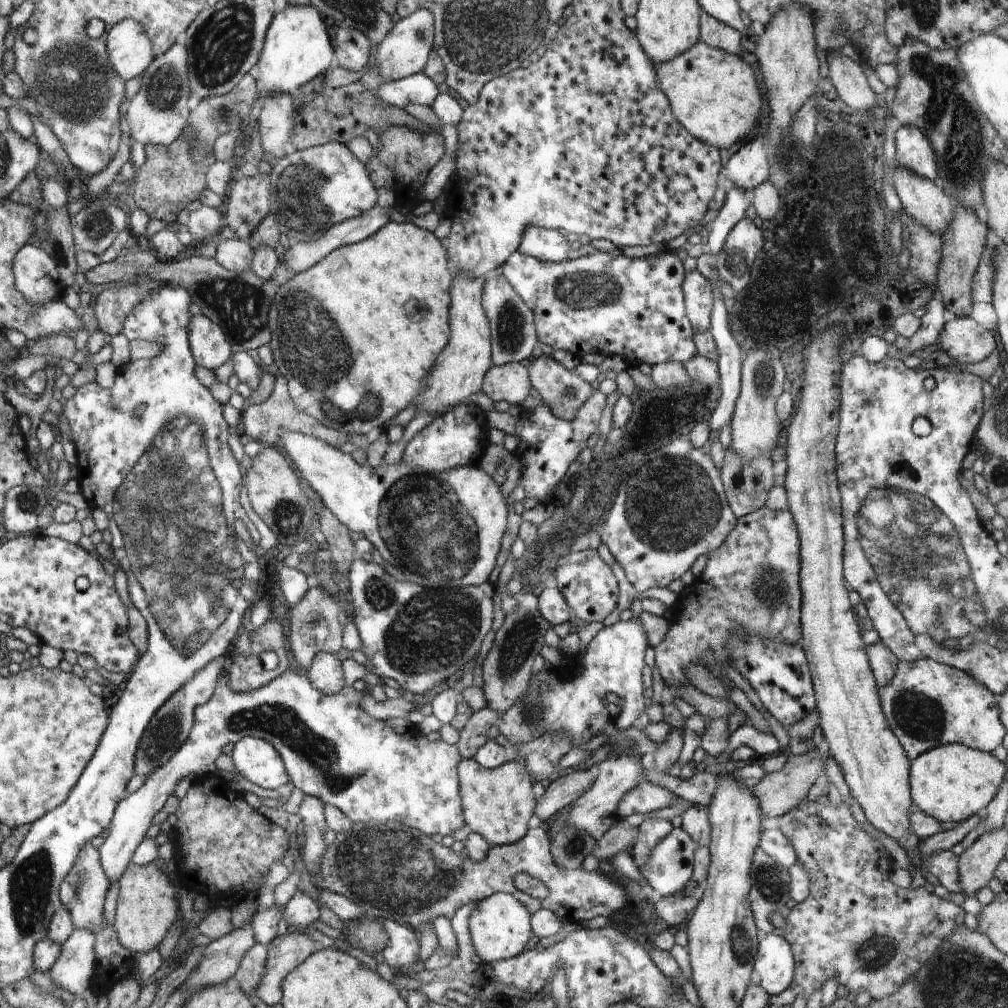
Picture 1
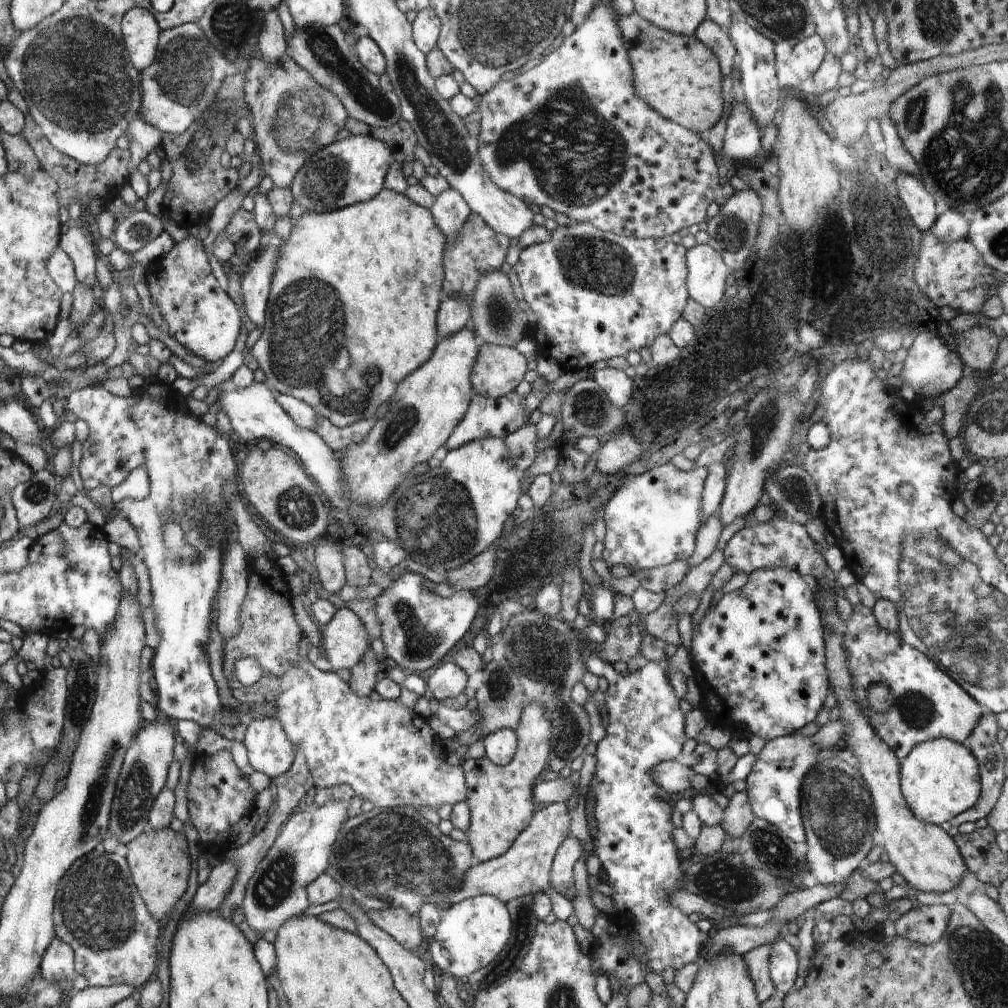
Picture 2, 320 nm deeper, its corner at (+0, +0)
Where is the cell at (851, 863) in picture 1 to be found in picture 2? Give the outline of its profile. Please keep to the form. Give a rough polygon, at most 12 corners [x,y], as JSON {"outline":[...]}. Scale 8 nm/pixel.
{"outline":[[917,904],[895,920],[895,934],[934,944],[950,922],[950,906]]}

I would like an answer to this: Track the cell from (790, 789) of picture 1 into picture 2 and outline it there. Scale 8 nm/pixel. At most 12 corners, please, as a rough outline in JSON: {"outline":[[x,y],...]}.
{"outline":[[746,791],[736,792],[720,826],[740,838],[755,819]]}

